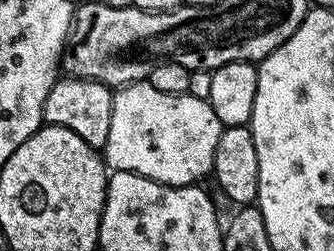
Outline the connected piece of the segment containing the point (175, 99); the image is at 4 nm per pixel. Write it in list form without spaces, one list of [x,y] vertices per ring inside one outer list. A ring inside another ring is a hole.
[[[148,80],[144,82],[131,82],[127,86],[120,87],[120,89],[118,89],[113,95],[113,107],[111,108],[111,132],[107,132],[107,144],[105,145],[105,147],[103,147],[103,157],[110,171],[126,170],[127,172],[135,172],[139,176],[147,176],[151,180],[162,182],[163,184],[167,184],[168,186],[196,186],[198,184],[204,183],[203,180],[205,177],[208,179],[210,175],[212,175],[213,165],[215,164],[215,148],[217,147],[217,145],[219,145],[219,136],[221,135],[222,129],[223,127],[221,121],[219,120],[219,116],[215,116],[215,108],[211,108],[211,104],[206,99],[197,98],[196,96],[194,96],[194,94],[191,93],[172,94],[171,92],[159,92],[159,88],[155,88],[153,85],[151,85],[150,82],[148,82]]]

